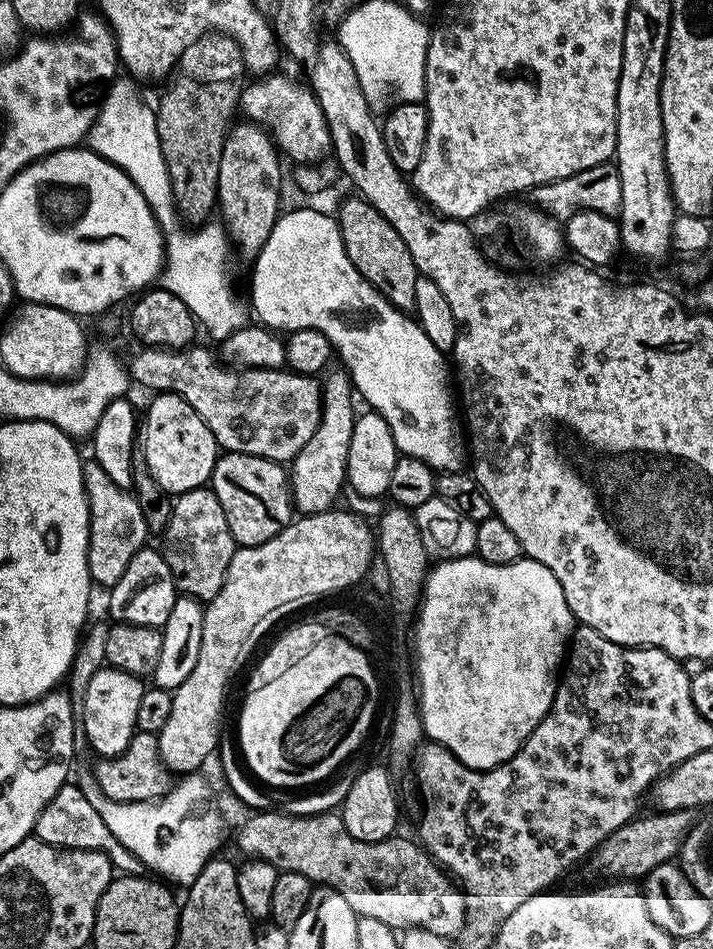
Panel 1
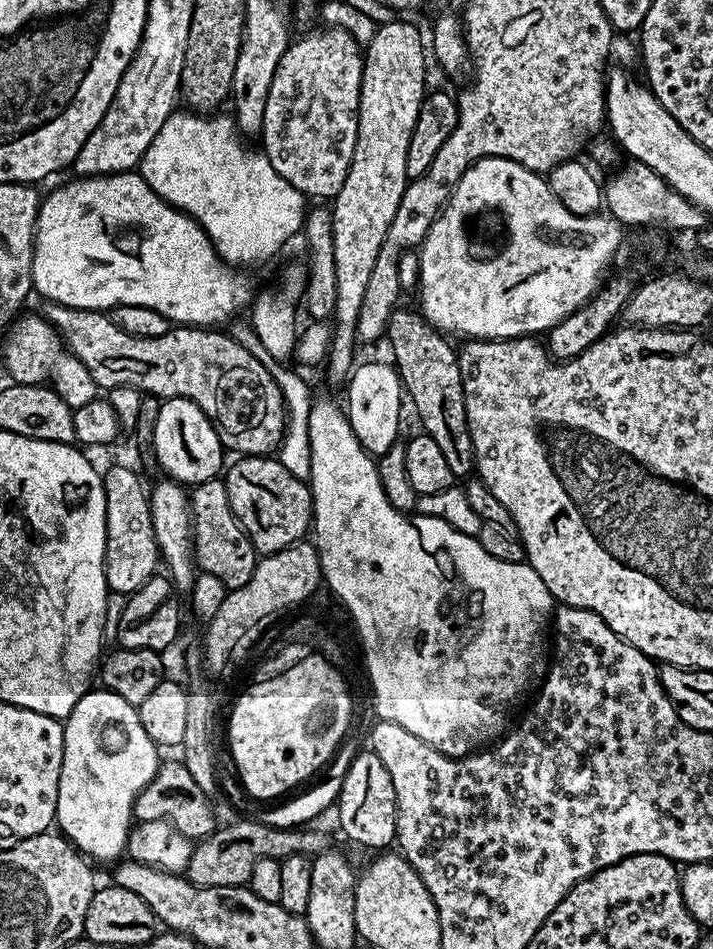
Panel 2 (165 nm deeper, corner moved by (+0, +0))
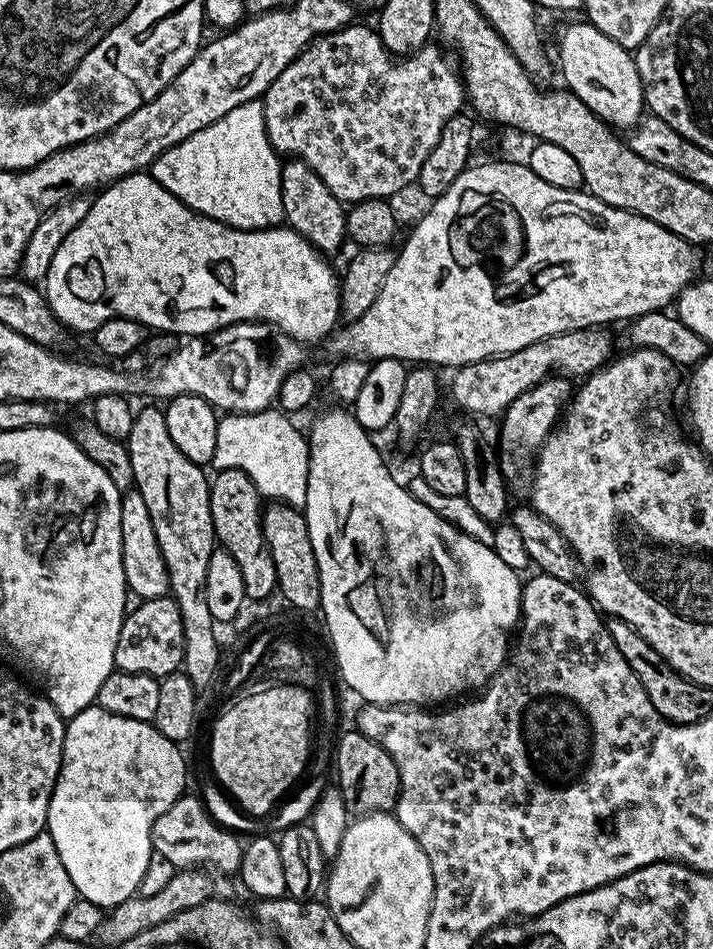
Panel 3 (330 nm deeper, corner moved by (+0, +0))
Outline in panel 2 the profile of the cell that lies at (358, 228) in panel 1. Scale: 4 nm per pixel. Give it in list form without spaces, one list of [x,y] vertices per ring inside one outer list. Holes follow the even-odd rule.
[[[397,307],[393,312],[386,333],[386,341],[392,347],[391,359],[400,373],[403,391],[416,407],[416,416],[424,427],[421,429],[434,438],[434,442],[438,442],[453,477],[471,477],[476,467],[476,455],[474,442],[470,438],[470,426],[466,422],[466,402],[457,349],[452,349],[453,341],[445,333],[437,332],[419,311],[411,312],[404,307]]]

